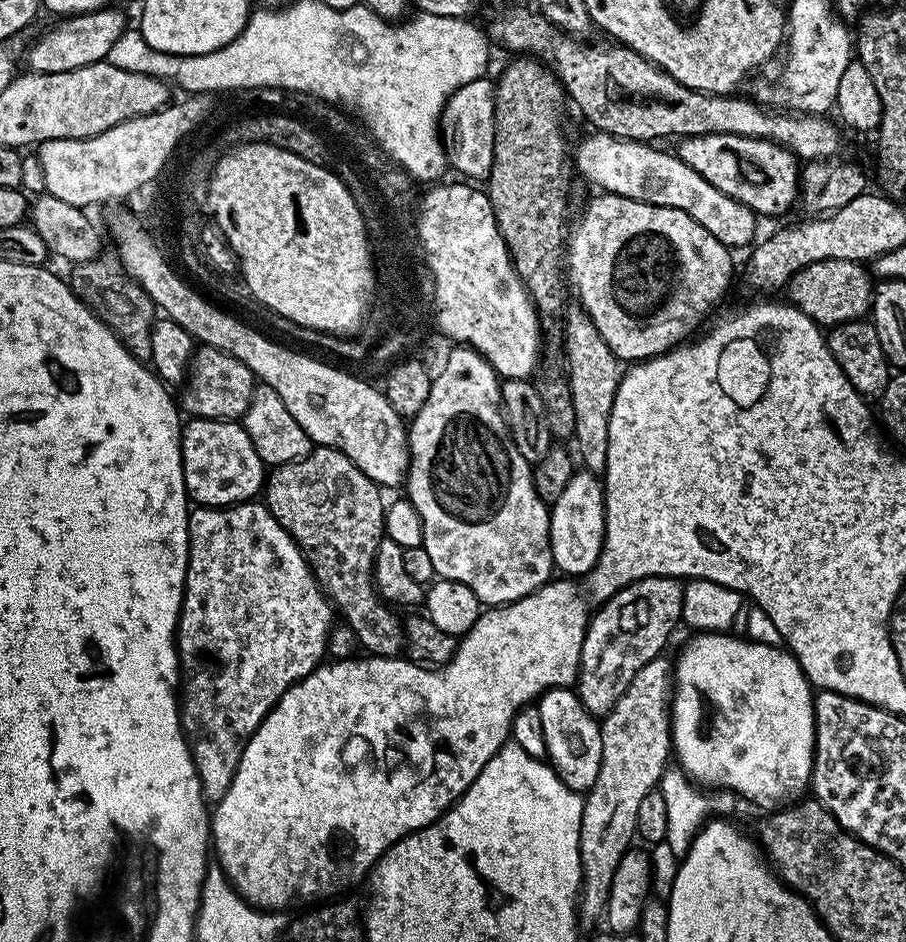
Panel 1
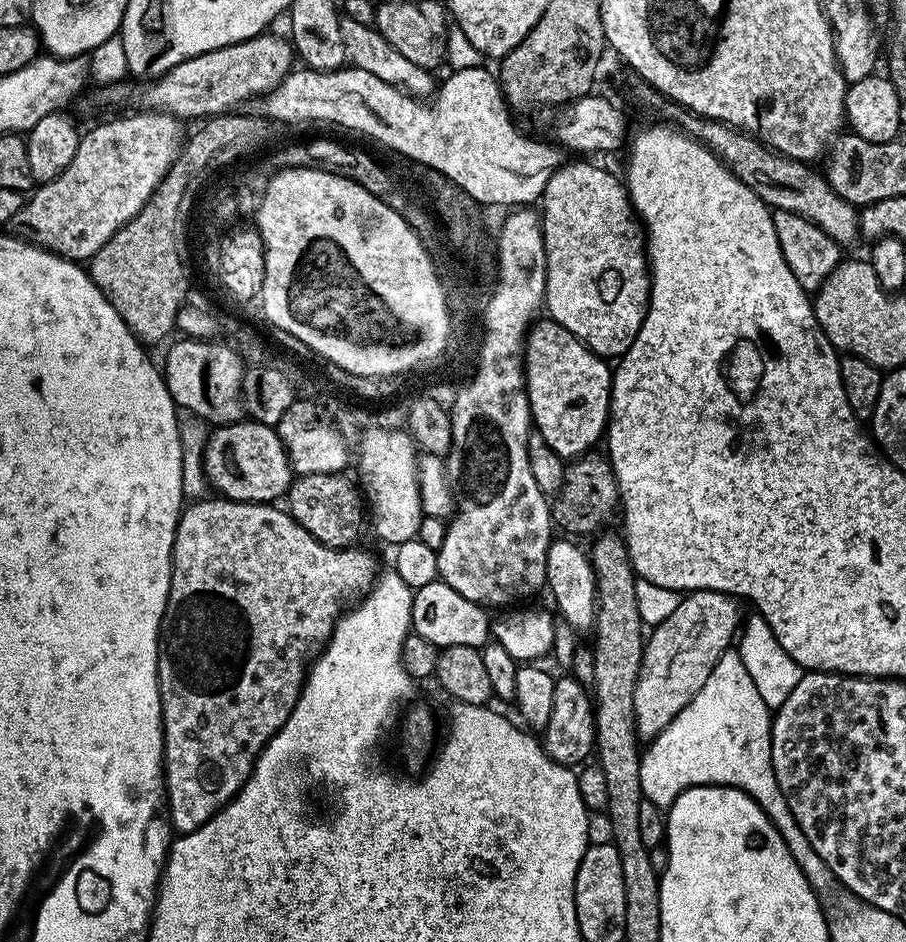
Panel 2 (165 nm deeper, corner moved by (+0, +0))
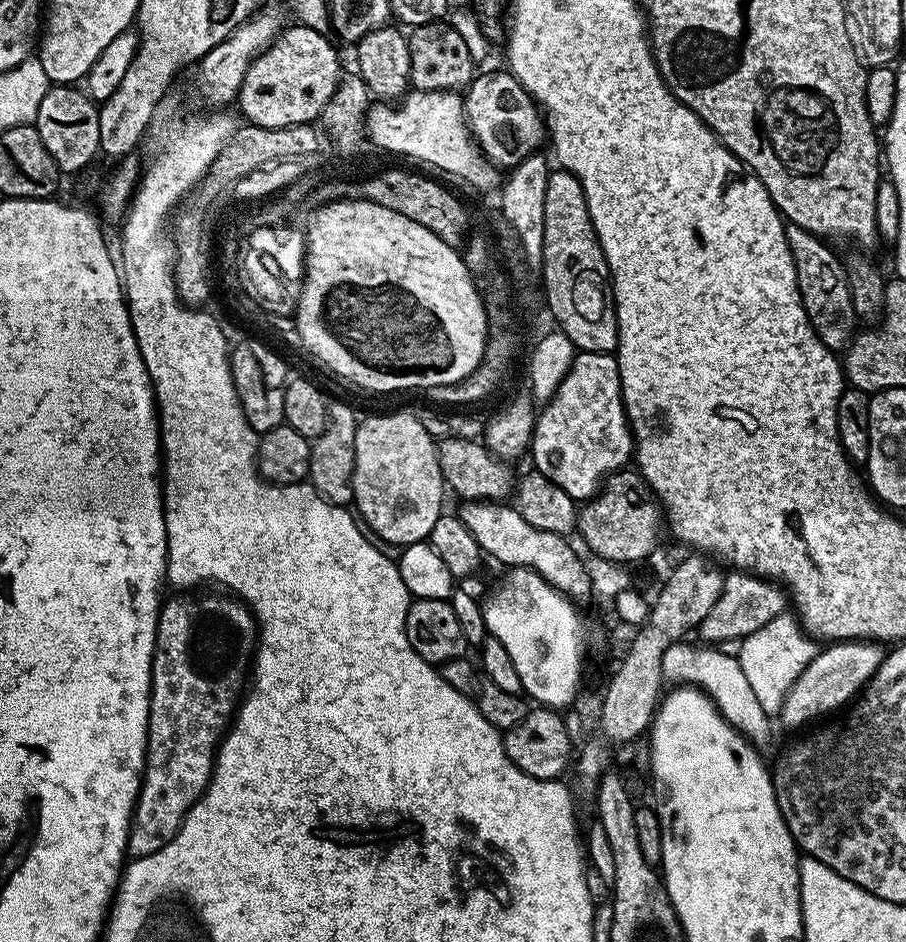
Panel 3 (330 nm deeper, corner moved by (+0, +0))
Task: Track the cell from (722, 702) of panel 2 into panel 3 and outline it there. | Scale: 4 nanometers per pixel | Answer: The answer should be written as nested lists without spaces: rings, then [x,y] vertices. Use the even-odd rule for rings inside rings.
[[[683,640],[670,646],[662,656],[662,674],[673,685],[693,684],[711,697],[716,708],[723,714],[728,722],[738,729],[751,743],[763,748],[770,738],[771,719],[759,705],[746,674],[737,657],[727,655],[723,649],[712,646],[696,648],[689,641]]]

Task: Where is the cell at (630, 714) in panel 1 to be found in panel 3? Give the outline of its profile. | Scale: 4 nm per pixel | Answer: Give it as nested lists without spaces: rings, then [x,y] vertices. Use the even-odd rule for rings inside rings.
[[[729,571],[724,578],[722,594],[718,594],[718,602],[714,602],[710,614],[706,614],[701,622],[698,636],[712,646],[723,645],[725,640],[740,640],[756,630],[762,630],[766,622],[785,615],[789,604],[789,597],[781,585],[763,580],[760,576],[752,576],[749,572]]]

